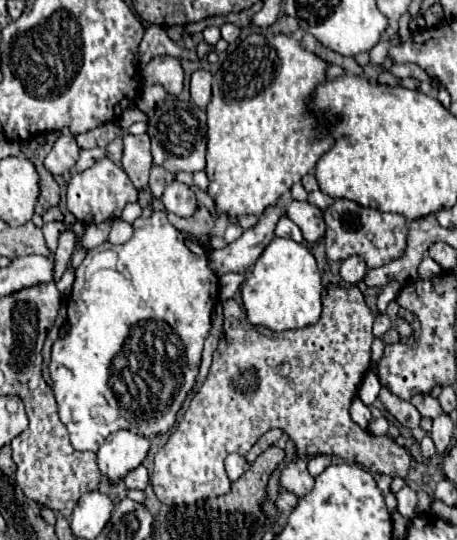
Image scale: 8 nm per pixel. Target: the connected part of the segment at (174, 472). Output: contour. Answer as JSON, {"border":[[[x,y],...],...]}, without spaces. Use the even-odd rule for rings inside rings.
{"border":[[[328,286],[322,298],[322,316],[316,324],[286,330],[286,332],[272,332],[268,328],[252,326],[238,316],[230,314],[236,300],[224,302],[224,338],[218,342],[214,352],[214,360],[208,372],[208,378],[192,398],[186,414],[170,434],[168,442],[156,452],[154,456],[154,470],[152,470],[152,486],[160,502],[177,507],[195,503],[202,498],[222,496],[230,490],[230,480],[224,472],[224,458],[230,452],[246,454],[252,444],[270,428],[280,428],[288,434],[288,438],[296,446],[296,459],[281,472],[280,486],[296,496],[306,496],[314,486],[312,476],[308,474],[306,458],[314,454],[328,454],[340,456],[344,460],[364,466],[374,474],[388,474],[406,478],[410,468],[410,454],[406,448],[398,446],[388,436],[372,436],[366,430],[358,428],[352,422],[348,408],[352,396],[358,392],[358,382],[362,382],[364,374],[370,368],[370,346],[374,342],[372,322],[374,314],[364,302],[364,296],[358,286],[340,288]],[[242,374],[242,392],[234,388],[234,380]]]}

